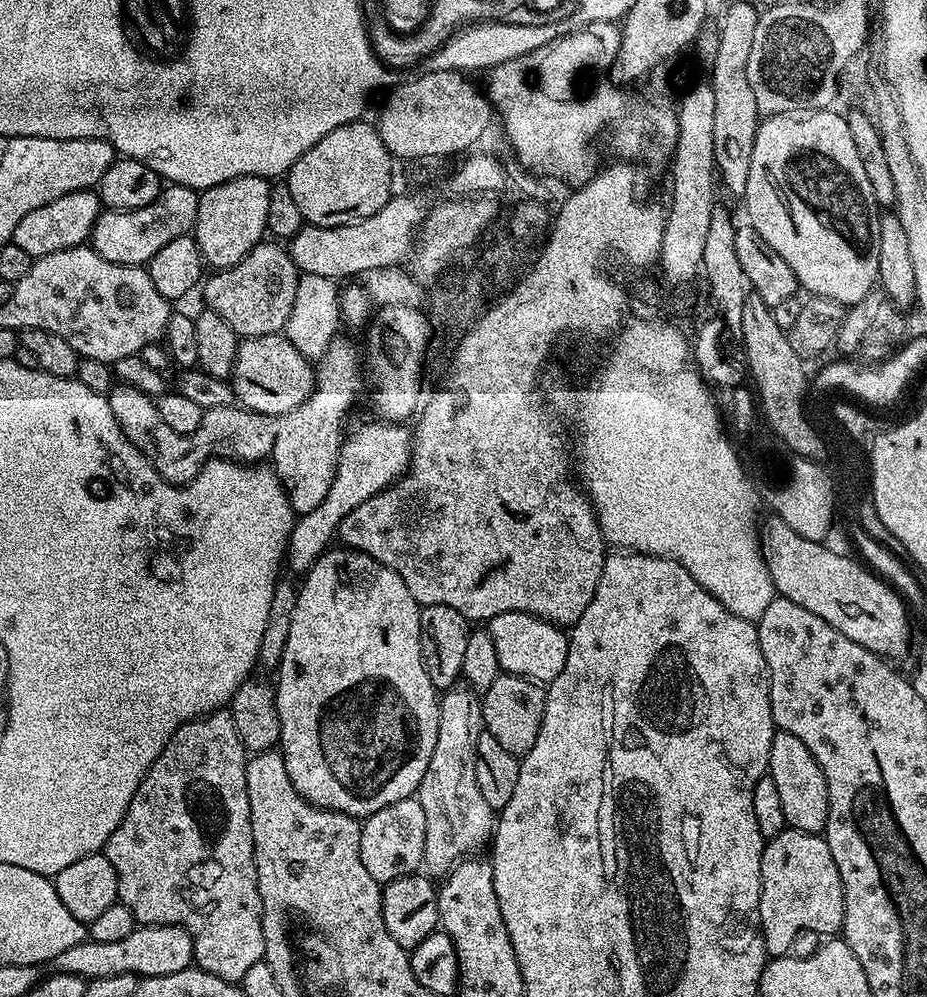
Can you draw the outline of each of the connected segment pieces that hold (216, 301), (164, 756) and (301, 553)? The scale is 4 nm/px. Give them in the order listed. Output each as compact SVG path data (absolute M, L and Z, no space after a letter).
M276 242L268 243L256 244L254 250L242 258L242 262L213 271L212 277L209 275L202 284L203 303L214 310L218 318L226 318L226 322L230 322L236 335L241 338L283 333L290 310L294 310L294 294L298 290L301 273L288 255L287 247Z
M217 710L201 716L198 720L190 720L183 724L170 738L168 745L158 754L158 758L150 766L150 770L142 778L134 798L130 798L130 806L122 818L120 825L110 834L104 844L102 854L111 862L116 871L119 903L124 904L134 914L137 925L145 924L177 924L186 928L192 935L192 955L195 967L206 970L223 980L243 981L246 970L250 966L264 960L264 935L262 934L262 902L258 894L258 874L256 873L256 855L254 854L254 834L252 833L252 815L250 814L250 798L246 794L246 770L249 757L238 730L234 726L231 711Z
M375 422L366 424L357 432L349 431L346 439L340 446L340 457L338 458L338 470L334 476L334 482L330 486L330 494L309 512L303 513L292 527L292 533L288 539L288 550L286 553L287 567L292 567L298 574L305 574L318 562L318 558L329 551L328 544L340 531L340 524L350 514L352 508L356 508L362 502L366 502L374 494L382 489L389 488L395 484L405 472L409 471L412 463L412 434L403 423L400 422Z

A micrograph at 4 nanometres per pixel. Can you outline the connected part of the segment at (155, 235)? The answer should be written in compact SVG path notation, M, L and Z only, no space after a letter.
M168 184L160 193L160 197L154 202L150 202L150 206L142 206L138 210L122 210L117 212L115 210L101 211L100 216L94 222L92 227L92 234L90 237L90 246L93 248L99 256L106 258L106 262L118 262L119 264L135 264L137 266L147 265L150 258L154 258L154 254L158 254L158 250L162 250L162 246L166 246L166 242L174 242L174 238L182 238L189 235L195 229L196 219L198 218L198 202L200 201L200 192L194 188L187 188L181 184Z

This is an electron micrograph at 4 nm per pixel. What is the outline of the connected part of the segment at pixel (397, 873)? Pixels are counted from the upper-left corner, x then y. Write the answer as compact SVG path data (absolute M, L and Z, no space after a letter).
M415 795L390 802L374 814L363 817L360 825L360 853L362 866L381 886L394 879L419 873L424 862L426 850L426 810L422 810Z

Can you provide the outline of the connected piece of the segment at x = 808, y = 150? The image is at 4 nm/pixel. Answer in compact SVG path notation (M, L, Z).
M821 110L763 117L756 128L754 154L750 154L750 178L746 178L742 204L748 211L747 223L794 270L797 285L803 291L805 288L812 296L851 306L877 287L880 278L878 226L882 212L858 159L847 115Z

